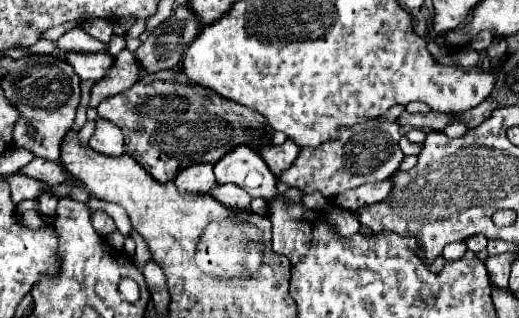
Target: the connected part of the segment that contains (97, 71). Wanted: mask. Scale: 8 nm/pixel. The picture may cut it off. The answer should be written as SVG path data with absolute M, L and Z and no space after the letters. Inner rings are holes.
M56 49L54 55L62 55L74 67L80 79L90 81L104 79L114 65L114 57L110 53L62 53Z

